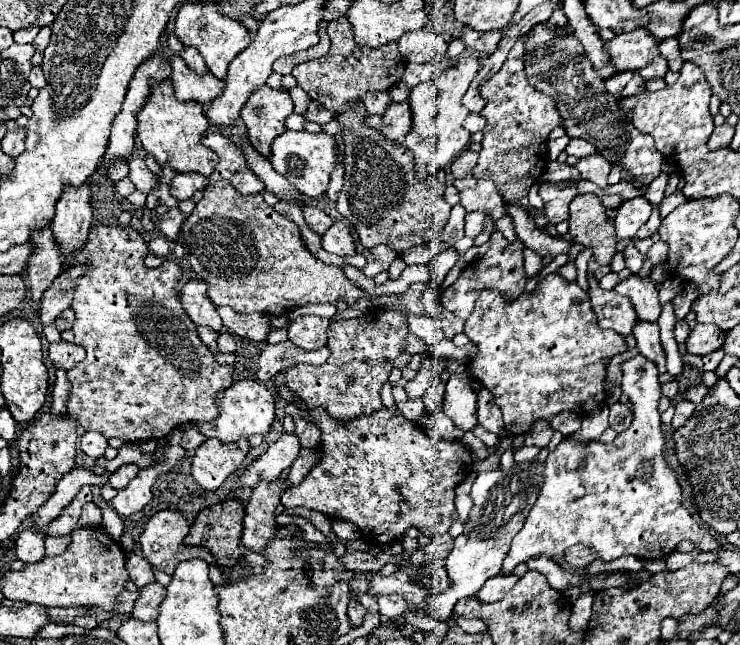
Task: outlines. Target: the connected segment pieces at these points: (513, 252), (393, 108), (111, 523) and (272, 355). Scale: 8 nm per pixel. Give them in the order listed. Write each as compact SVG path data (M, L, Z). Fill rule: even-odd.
M494 231L488 241L488 251L474 263L468 263L456 283L444 289L442 293L442 329L448 339L452 339L456 333L462 333L464 321L472 313L474 301L482 291L488 289L500 289L504 301L514 301L522 295L524 285L526 285L526 273L524 273L524 259L522 259L524 243L520 239L516 241L506 241L506 237L500 231Z
M390 103L386 113L382 115L382 125L376 131L390 141L402 143L404 133L408 133L412 127L410 123L412 123L412 113L408 111L408 103Z
M101 485L91 487L94 495L93 502L100 507L102 511L102 528L112 539L118 541L124 531L124 524L120 516L113 510L100 495Z
M284 341L278 345L266 345L258 357L258 379L262 383L270 381L278 371L286 370L299 363L322 365L332 355L332 349L324 345L318 351L304 351L296 347L292 341Z

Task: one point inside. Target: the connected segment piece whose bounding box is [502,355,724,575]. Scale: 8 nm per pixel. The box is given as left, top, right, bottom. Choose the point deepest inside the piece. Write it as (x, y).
(627, 500)

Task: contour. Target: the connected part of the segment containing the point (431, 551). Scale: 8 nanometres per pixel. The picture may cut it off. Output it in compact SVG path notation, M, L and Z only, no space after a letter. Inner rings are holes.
M448 533L443 535L436 535L433 539L425 545L421 550L425 553L428 557L436 557L441 559L445 559L452 547L454 545L454 538L452 538Z

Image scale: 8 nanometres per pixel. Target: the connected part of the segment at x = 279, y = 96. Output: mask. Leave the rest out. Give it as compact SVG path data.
M268 85L250 95L240 117L248 127L252 147L264 155L272 155L272 141L286 131L286 117L294 111L288 91L276 91Z

